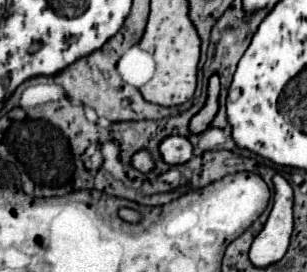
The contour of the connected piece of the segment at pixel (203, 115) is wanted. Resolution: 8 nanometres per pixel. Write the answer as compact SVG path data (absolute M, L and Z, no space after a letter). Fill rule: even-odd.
M213 75L209 79L209 97L207 97L207 103L205 103L205 107L189 123L191 133L195 133L195 135L203 133L209 127L209 123L213 121L213 117L217 115L217 109L219 109L219 89L221 89L219 77Z

